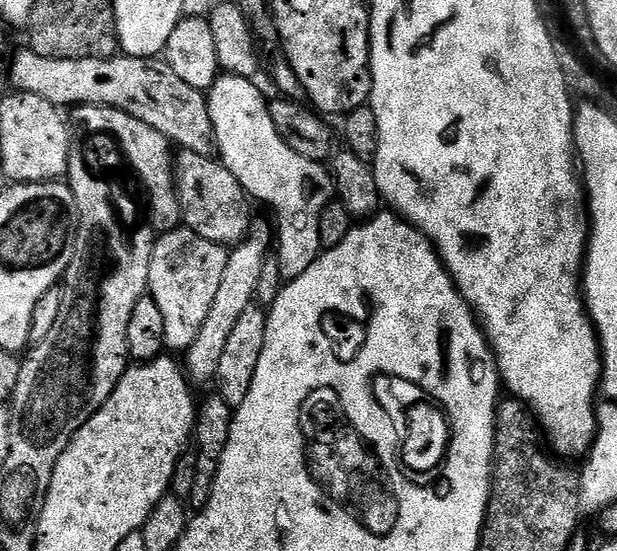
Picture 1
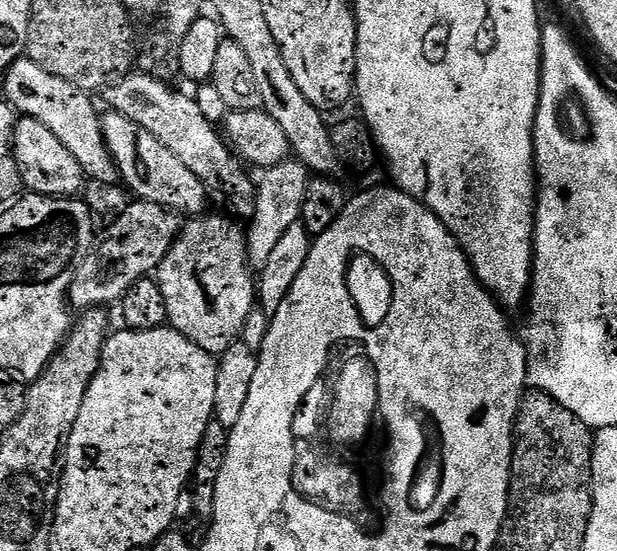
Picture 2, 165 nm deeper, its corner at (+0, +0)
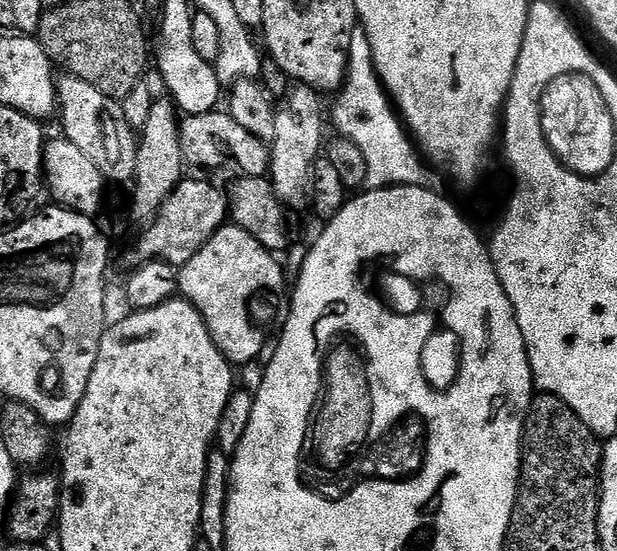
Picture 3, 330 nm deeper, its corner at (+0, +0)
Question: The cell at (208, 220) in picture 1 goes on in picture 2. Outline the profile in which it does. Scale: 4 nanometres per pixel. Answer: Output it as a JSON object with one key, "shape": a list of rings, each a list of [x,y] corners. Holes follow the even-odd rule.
{"shape":[[[115,110],[103,113],[102,127],[105,143],[120,177],[133,197],[146,203],[157,203],[175,214],[185,212],[188,218],[199,217],[207,209],[204,207],[208,204],[210,192],[204,181],[194,174],[194,170],[190,170],[190,166],[186,166],[186,162],[182,162],[182,158],[178,158],[178,154],[174,154],[174,150],[162,146],[154,134],[142,130],[142,126],[130,122],[130,118]]]}

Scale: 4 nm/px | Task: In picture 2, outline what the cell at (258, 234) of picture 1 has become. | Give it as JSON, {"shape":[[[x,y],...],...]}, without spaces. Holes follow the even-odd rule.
{"shape":[[[289,158],[283,160],[278,166],[263,169],[261,176],[264,177],[259,177],[256,185],[256,209],[249,223],[252,225],[247,225],[246,228],[246,235],[248,237],[248,263],[256,270],[264,268],[266,262],[270,262],[270,254],[277,248],[278,242],[286,240],[289,232],[293,231],[301,223],[302,202],[306,202],[306,186],[310,179],[310,173],[307,166],[299,160]]]}

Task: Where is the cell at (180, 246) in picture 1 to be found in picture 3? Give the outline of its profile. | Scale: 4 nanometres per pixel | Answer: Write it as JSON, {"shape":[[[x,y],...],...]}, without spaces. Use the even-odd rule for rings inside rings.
{"shape":[[[228,222],[213,234],[201,249],[178,272],[178,292],[183,299],[190,301],[202,314],[202,318],[208,327],[208,333],[213,342],[218,346],[221,354],[227,358],[229,364],[239,366],[259,361],[262,346],[270,338],[268,332],[276,315],[280,312],[280,303],[285,303],[284,280],[286,272],[276,261],[277,257],[262,247],[246,230],[242,230],[236,224]]]}

